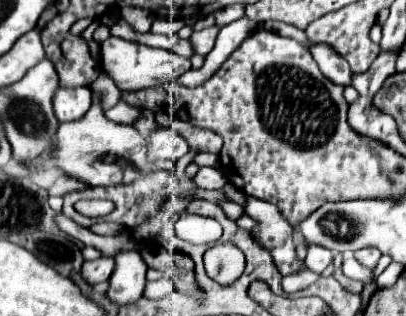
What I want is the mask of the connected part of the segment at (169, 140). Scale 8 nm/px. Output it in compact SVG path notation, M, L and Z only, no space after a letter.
M158 128L154 134L152 134L152 142L156 144L156 150L162 158L166 160L180 160L190 148L186 144L186 140L182 136L178 136L174 130L170 128Z

